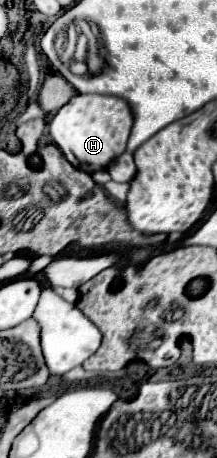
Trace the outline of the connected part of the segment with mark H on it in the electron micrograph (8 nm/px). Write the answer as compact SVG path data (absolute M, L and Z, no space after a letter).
M73 95L51 119L49 135L65 159L87 173L105 169L125 151L133 127L133 113L125 99L113 95Z

